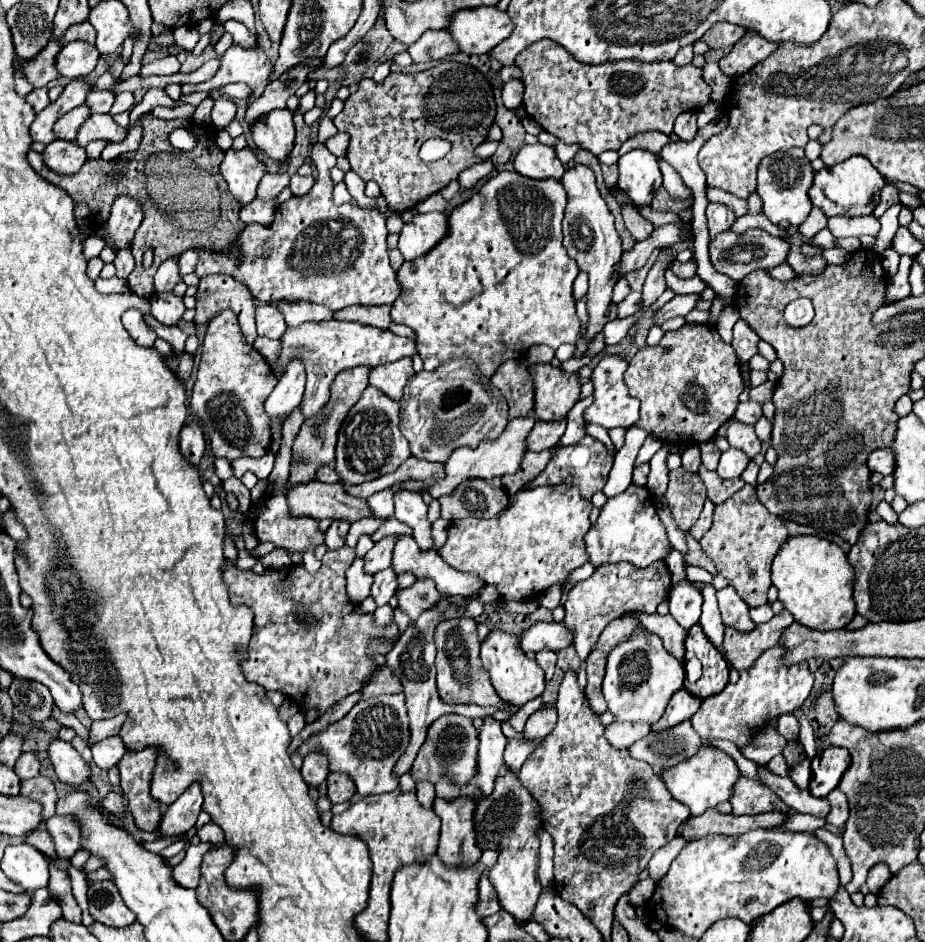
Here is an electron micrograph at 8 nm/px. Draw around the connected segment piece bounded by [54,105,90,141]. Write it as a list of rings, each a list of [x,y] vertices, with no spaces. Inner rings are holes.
[[[80,105],[80,107],[64,113],[64,115],[54,123],[54,135],[56,135],[58,139],[74,141],[80,123],[82,123],[84,117],[88,117],[88,115],[90,115],[90,109],[88,109],[86,105]]]

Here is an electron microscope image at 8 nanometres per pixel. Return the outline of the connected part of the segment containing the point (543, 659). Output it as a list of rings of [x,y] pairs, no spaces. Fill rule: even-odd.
[[[540,651],[540,653],[536,653],[536,661],[544,669],[546,679],[552,679],[552,673],[556,667],[556,653],[554,651]]]

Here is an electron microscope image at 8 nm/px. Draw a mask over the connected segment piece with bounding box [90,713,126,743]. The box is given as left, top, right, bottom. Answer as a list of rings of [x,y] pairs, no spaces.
[[[120,713],[120,715],[116,715],[116,717],[112,717],[112,719],[94,721],[94,723],[92,723],[92,729],[90,729],[90,741],[96,743],[96,741],[102,741],[102,739],[106,739],[106,737],[118,735],[124,721],[126,721],[126,713]]]

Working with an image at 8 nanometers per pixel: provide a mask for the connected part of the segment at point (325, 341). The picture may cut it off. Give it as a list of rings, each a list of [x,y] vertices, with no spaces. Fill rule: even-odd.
[[[338,319],[320,321],[320,323],[308,321],[298,327],[288,327],[284,331],[284,335],[280,337],[280,353],[272,367],[272,373],[280,379],[286,367],[290,365],[290,361],[300,359],[304,363],[308,379],[306,379],[306,391],[304,391],[300,411],[304,419],[312,419],[312,417],[320,417],[322,411],[326,409],[332,381],[340,371],[358,367],[358,365],[376,367],[382,363],[398,361],[402,357],[414,357],[416,353],[418,353],[416,343],[412,339],[398,337],[392,331],[382,331],[370,325],[362,325],[354,321],[338,321]]]

